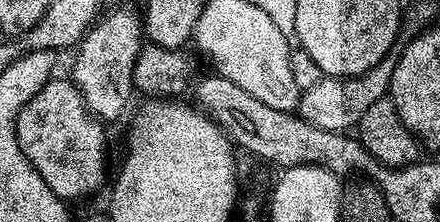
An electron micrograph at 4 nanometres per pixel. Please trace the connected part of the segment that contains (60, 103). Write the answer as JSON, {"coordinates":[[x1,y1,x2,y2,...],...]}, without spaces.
{"coordinates":[[51,78,50,82,44,85,44,89,40,89,40,93,36,93,36,97,32,97,32,101,28,101,28,105,24,105,20,109,18,114,18,144,28,157,28,161,36,169,36,173,40,173,40,177,44,177,48,189,52,189,52,193,56,193,64,201,71,201,70,199,82,199,85,195,90,195,93,191,101,189,102,182,106,179,106,135,102,132,103,124,86,110,85,101,83,101,82,94,78,91,77,85,69,78,58,78]]}

